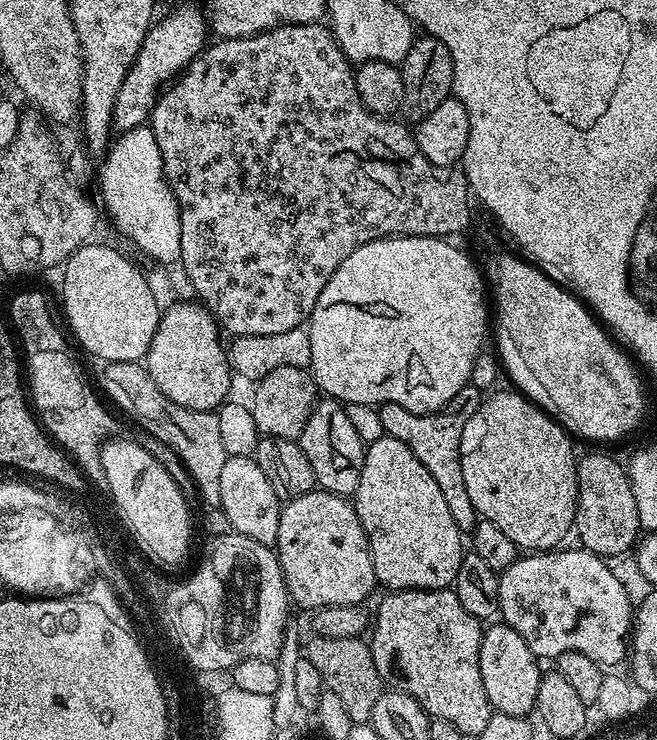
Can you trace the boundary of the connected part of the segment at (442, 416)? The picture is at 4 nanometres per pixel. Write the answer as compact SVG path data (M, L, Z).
M469 382L465 388L458 390L458 394L454 394L454 398L450 398L448 405L438 412L414 414L397 404L379 405L384 435L398 438L398 442L410 446L414 458L418 458L418 462L422 462L422 466L430 470L430 475L433 476L434 482L438 482L438 487L446 498L446 507L449 508L454 522L464 534L471 533L476 527L478 517L474 510L474 502L470 502L470 493L466 491L466 481L462 479L460 457L462 430L466 430L466 422L470 422L474 410L478 410L481 399L481 389L475 388Z

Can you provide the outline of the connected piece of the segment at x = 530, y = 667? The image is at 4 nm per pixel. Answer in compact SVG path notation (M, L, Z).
M503 622L489 623L483 629L480 638L482 686L486 686L486 698L495 711L527 717L535 709L542 675L542 668L536 664L539 664L537 656L526 642L522 642L522 634L518 634L518 630Z

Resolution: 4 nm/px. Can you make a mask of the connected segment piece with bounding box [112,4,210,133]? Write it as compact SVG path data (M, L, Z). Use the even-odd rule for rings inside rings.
M184 4L181 8L174 9L169 16L162 16L149 28L132 69L128 71L122 87L118 89L118 98L114 98L112 126L117 133L145 127L156 104L156 97L165 85L175 80L206 47L210 29L203 11L197 5L195 8L192 4Z

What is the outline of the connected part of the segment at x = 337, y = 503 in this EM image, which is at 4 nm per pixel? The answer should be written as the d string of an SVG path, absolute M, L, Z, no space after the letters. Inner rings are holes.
M313 490L287 501L281 507L278 538L274 545L280 557L280 569L288 587L288 595L304 608L315 610L330 606L364 604L372 591L377 591L374 562L368 549L368 539L355 507L345 497L332 492Z

